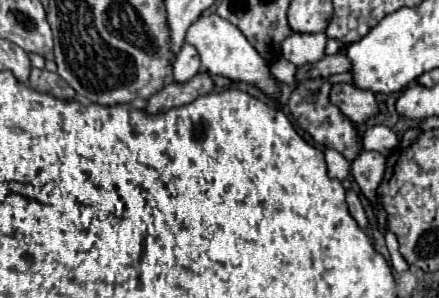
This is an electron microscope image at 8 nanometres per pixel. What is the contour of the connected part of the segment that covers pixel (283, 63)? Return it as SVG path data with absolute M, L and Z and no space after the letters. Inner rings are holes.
M285 58L273 60L273 62L271 62L271 72L273 72L273 76L275 76L279 82L289 84L289 86L295 84L295 72L297 72L297 68L295 68L293 64L289 64L289 60L285 60Z

